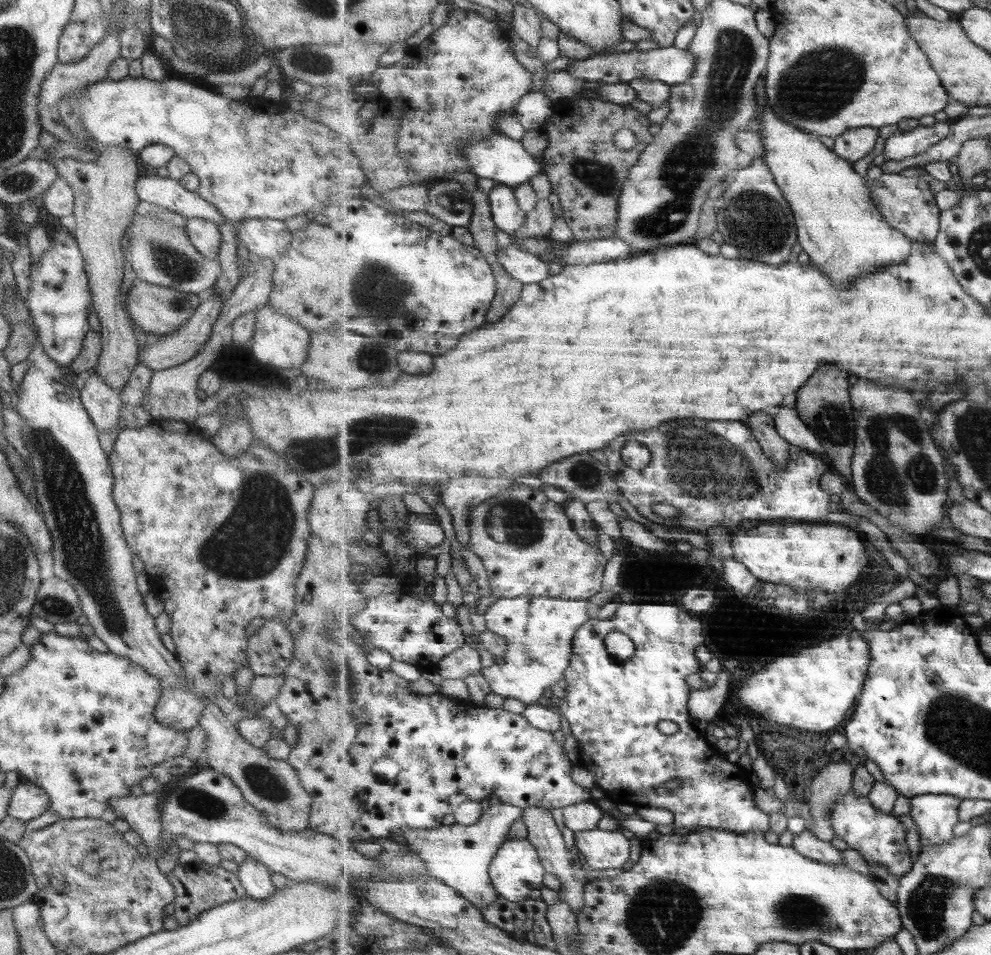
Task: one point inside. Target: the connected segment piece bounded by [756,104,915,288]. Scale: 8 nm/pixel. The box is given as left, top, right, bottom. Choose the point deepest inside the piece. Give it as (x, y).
(845, 233)

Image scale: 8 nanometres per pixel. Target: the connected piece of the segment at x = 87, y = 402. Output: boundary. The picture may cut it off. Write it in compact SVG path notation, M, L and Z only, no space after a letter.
M96 370L86 380L80 396L82 406L99 432L110 431L118 426L123 405L121 391L105 383Z

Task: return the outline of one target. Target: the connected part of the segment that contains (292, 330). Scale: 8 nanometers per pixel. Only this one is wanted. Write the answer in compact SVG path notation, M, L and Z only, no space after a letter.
M268 303L257 309L255 315L255 331L249 345L256 360L281 369L300 368L304 360L308 358L309 340L312 332L292 317L270 308Z

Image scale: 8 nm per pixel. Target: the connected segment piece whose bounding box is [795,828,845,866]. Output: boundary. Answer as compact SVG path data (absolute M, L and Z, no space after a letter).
M810 828L796 836L795 845L804 856L824 864L844 866L844 851L838 850L832 842L820 840Z

